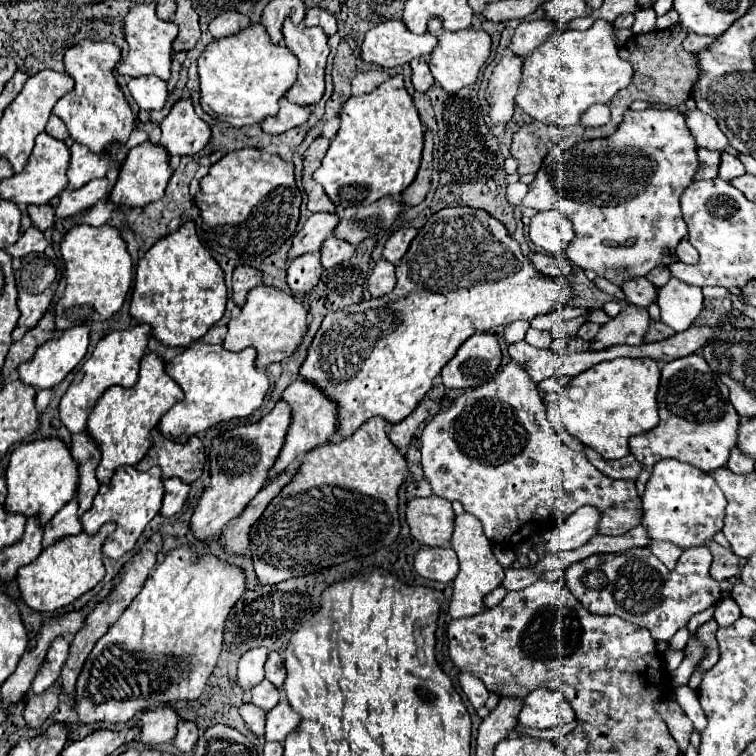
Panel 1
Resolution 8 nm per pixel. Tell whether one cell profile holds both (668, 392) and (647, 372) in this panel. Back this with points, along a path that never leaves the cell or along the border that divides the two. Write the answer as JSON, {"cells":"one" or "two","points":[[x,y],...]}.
{"cells":"two","points":[[631,453],[629,439],[632,436],[648,433],[658,426],[657,395],[661,378],[660,366]]}

